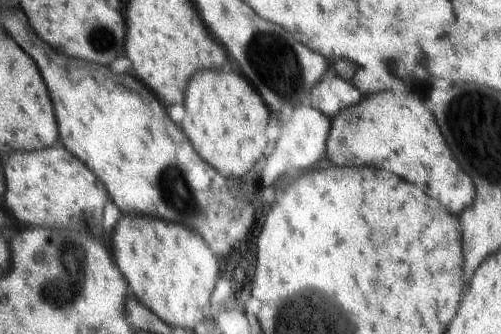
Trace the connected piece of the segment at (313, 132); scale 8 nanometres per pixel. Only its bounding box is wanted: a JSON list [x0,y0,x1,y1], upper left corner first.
[263,102,331,185]

